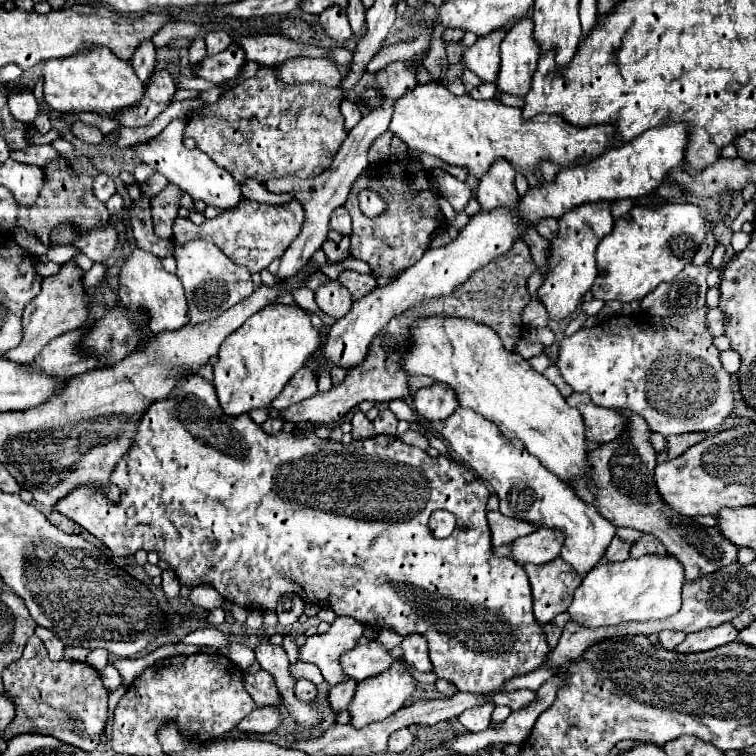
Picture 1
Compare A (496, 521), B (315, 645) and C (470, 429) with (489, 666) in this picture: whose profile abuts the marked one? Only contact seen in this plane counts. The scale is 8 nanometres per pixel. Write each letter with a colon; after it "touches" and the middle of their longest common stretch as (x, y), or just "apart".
A: touches (489, 530)
B: touches (352, 618)
C: touches (476, 474)

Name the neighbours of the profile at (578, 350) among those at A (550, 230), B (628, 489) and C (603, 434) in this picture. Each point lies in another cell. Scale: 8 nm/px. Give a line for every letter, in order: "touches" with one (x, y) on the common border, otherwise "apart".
A: apart
B: touches (639, 415)
C: touches (594, 403)

